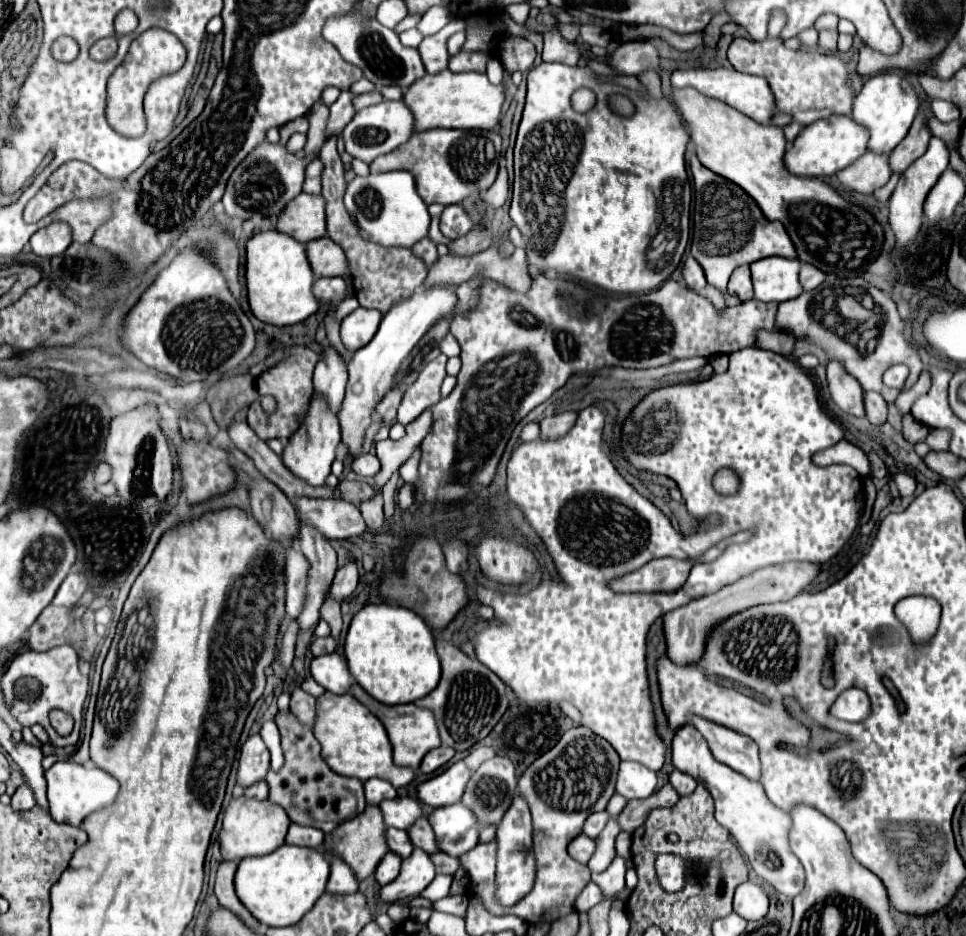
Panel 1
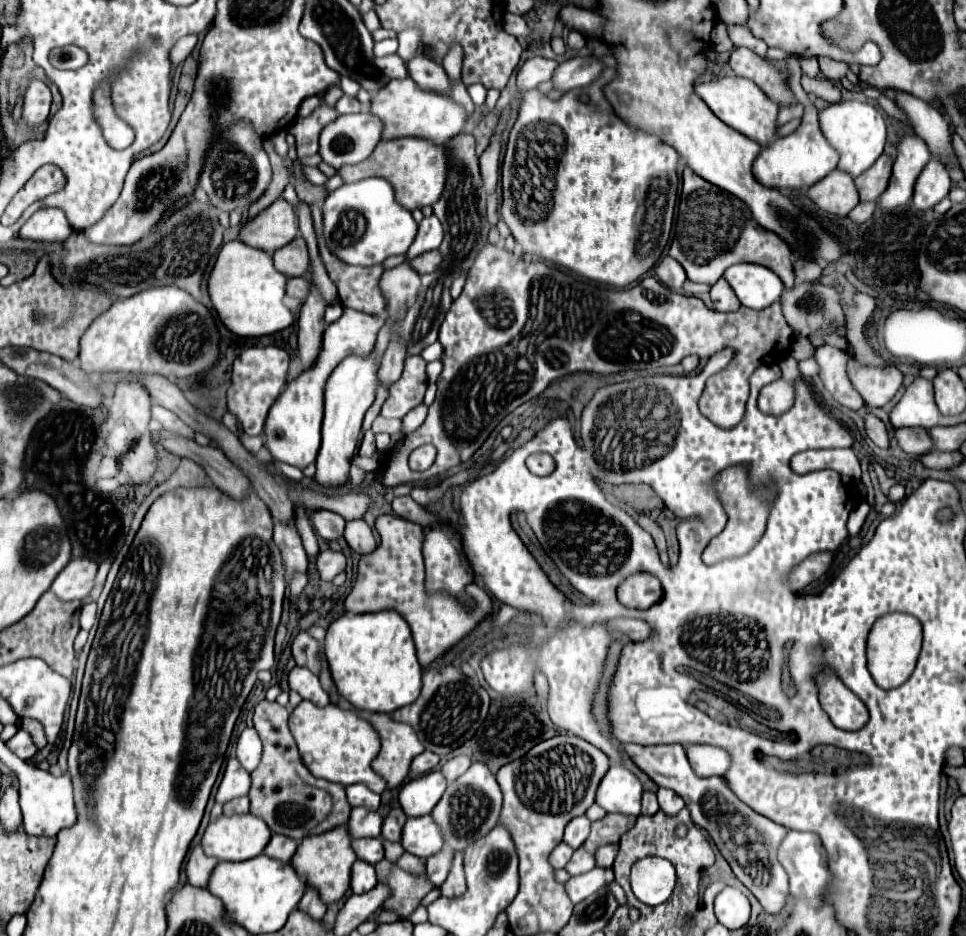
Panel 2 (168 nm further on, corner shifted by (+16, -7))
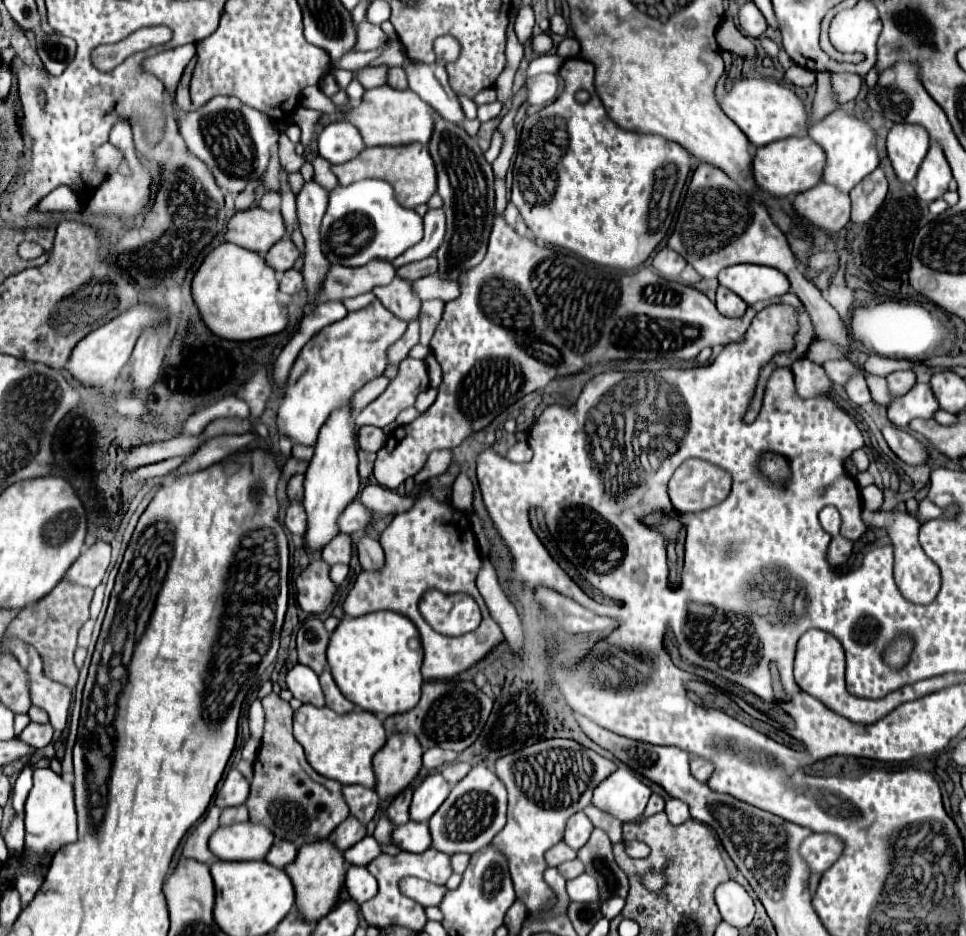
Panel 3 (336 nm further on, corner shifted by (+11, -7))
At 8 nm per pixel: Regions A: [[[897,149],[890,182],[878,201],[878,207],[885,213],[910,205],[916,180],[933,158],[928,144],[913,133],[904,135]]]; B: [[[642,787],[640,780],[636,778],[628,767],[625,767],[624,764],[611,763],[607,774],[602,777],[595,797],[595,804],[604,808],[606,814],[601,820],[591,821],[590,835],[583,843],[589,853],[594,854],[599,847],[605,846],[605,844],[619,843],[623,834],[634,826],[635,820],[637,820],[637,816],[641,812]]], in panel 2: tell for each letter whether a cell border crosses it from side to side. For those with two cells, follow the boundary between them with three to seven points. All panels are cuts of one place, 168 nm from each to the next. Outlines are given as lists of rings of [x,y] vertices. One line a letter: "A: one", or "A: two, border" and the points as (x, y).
A: one
B: two, border (606, 813), (618, 811), (636, 816)

